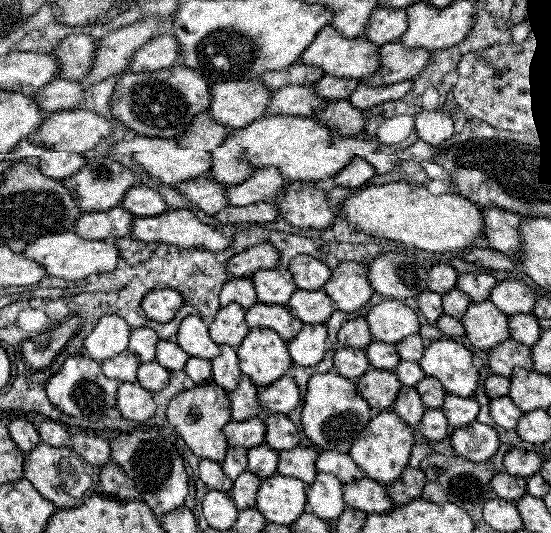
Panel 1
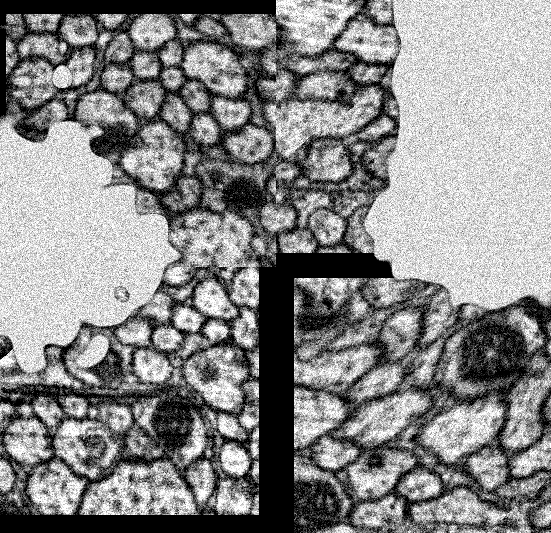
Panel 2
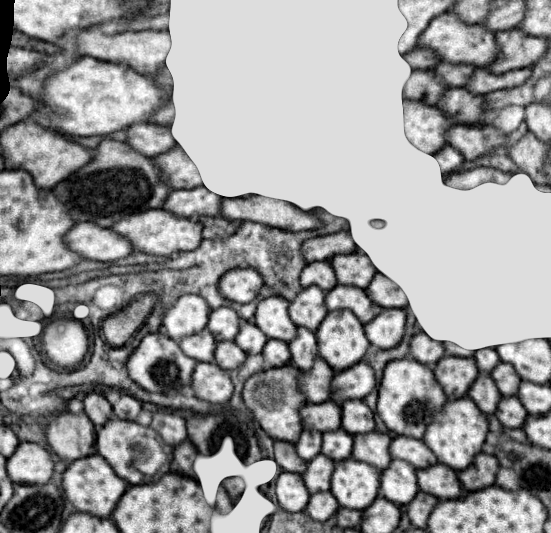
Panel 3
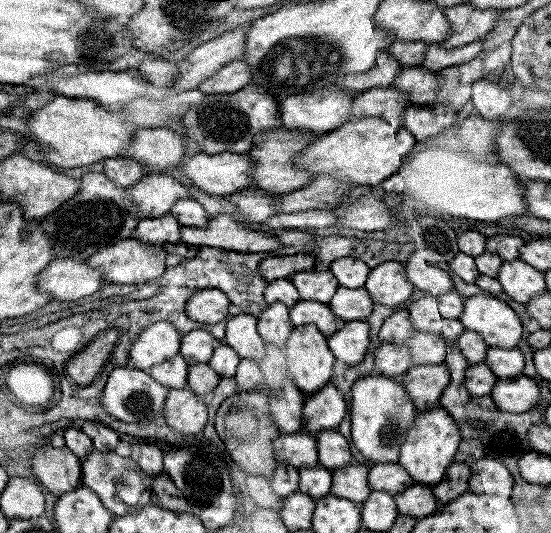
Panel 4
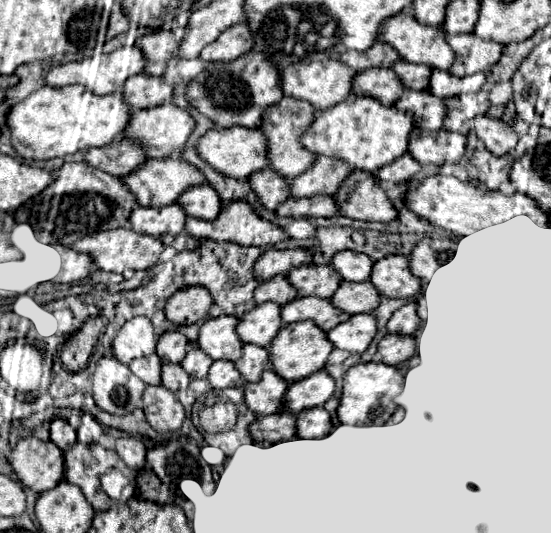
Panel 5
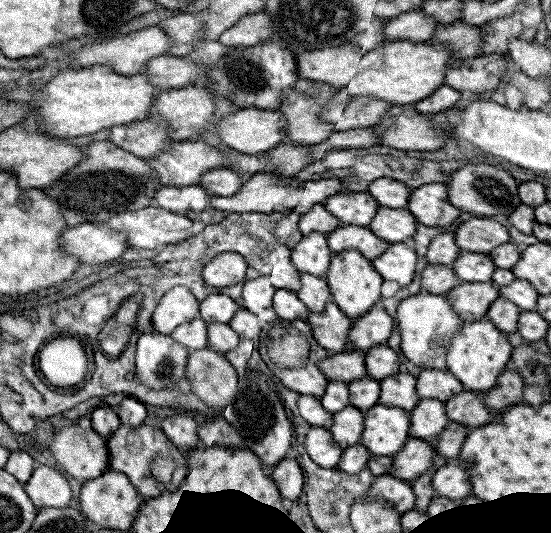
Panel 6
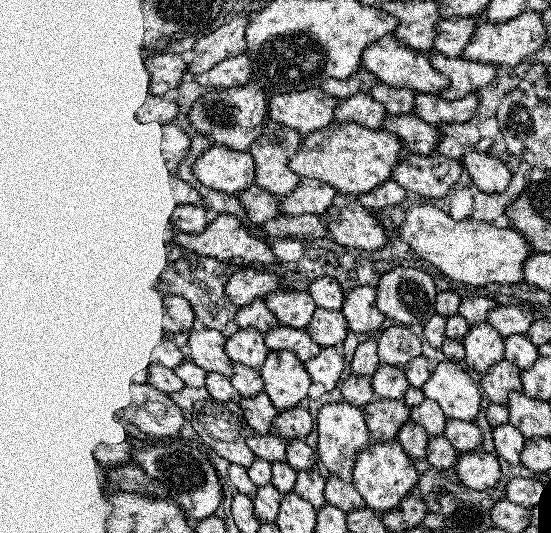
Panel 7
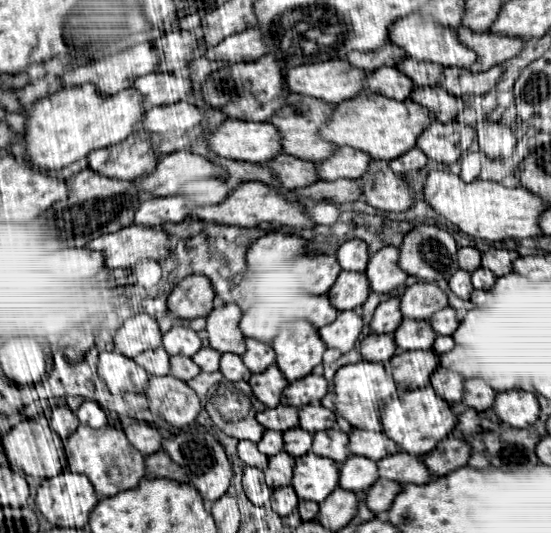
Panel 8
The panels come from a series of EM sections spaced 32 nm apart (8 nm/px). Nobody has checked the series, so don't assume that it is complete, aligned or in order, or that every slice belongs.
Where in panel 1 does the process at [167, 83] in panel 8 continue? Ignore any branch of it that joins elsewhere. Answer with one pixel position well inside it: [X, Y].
[59, 95]

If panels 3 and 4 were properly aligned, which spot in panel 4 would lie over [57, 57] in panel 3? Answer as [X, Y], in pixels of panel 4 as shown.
[29, 97]

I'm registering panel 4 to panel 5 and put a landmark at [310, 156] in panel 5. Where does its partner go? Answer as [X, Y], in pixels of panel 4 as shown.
[311, 175]

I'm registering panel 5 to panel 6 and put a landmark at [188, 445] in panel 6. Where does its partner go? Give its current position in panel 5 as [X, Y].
[137, 466]

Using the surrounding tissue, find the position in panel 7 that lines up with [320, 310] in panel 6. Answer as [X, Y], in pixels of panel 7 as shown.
[252, 396]

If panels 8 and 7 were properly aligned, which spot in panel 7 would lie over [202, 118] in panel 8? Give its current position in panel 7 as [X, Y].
[192, 143]

